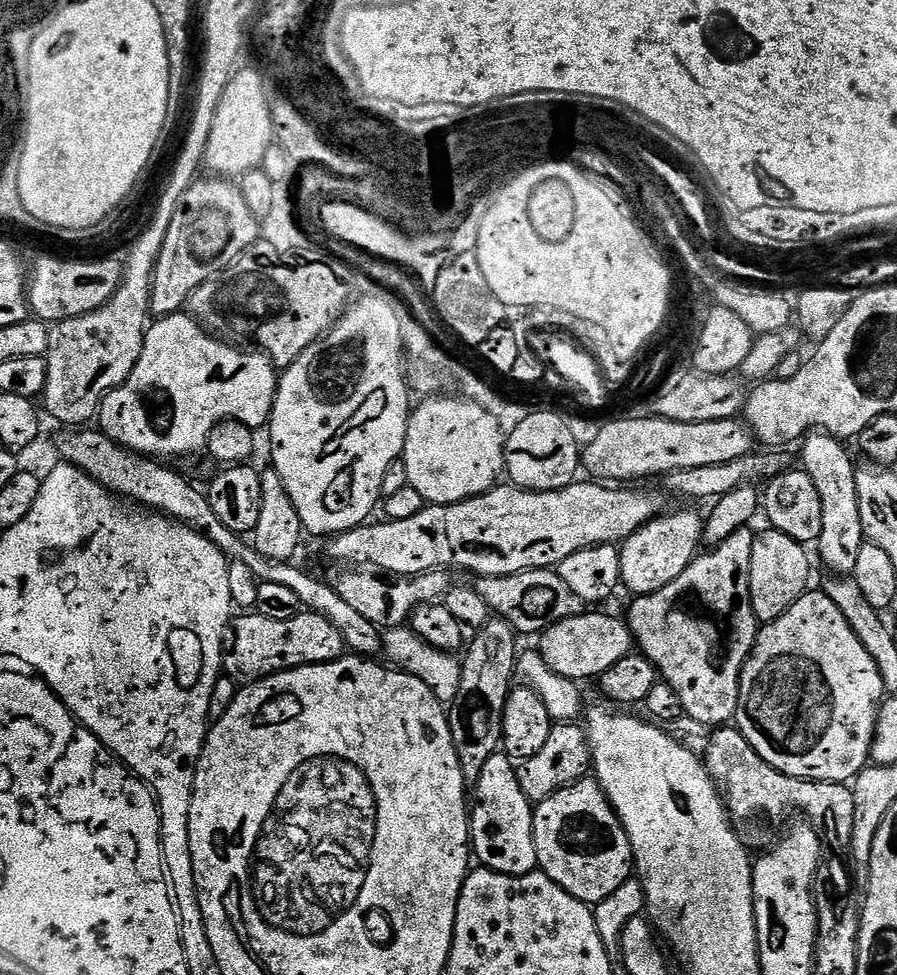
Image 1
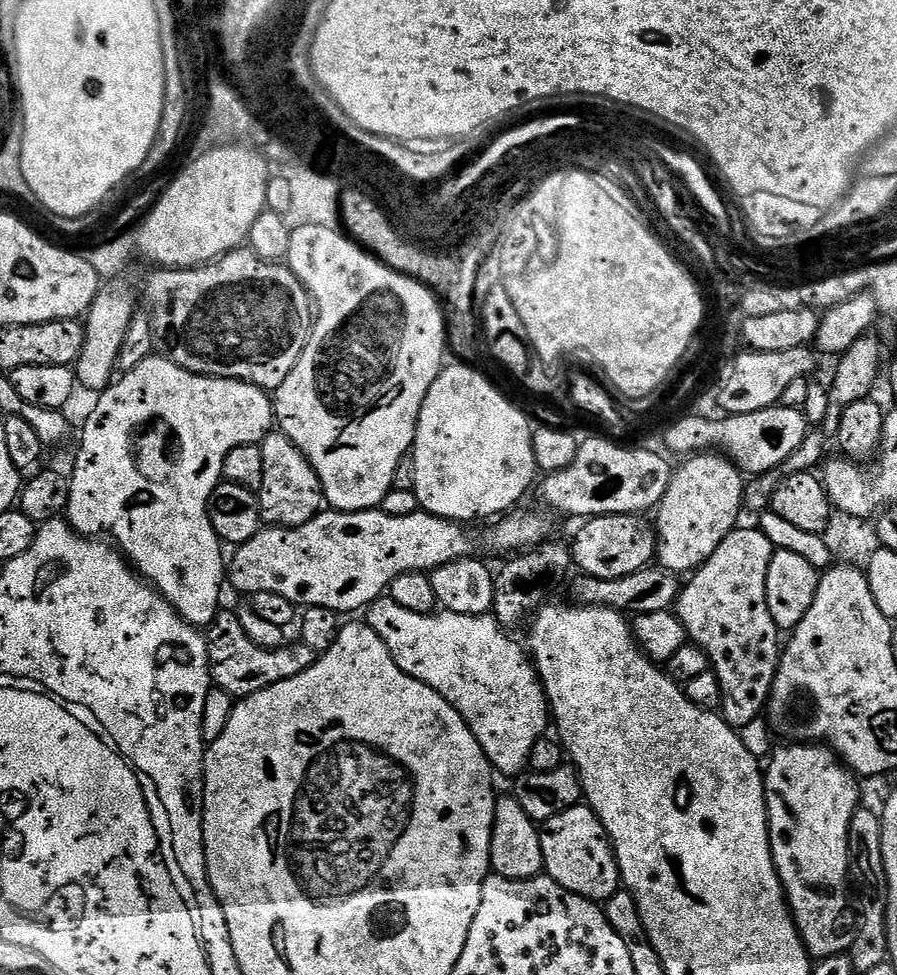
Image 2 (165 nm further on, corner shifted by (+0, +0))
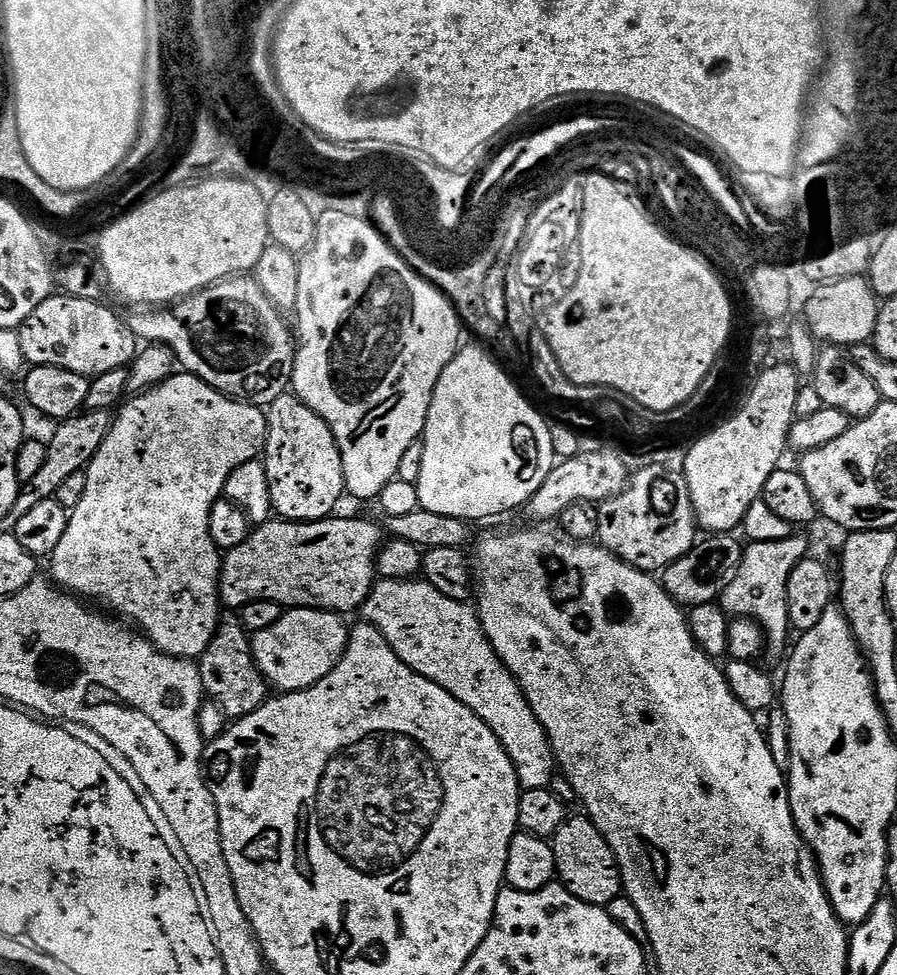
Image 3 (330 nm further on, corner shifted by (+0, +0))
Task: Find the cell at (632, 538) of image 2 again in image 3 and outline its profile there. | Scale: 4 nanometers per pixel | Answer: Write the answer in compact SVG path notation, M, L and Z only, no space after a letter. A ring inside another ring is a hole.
M652 465L633 471L623 492L599 505L597 537L600 547L622 562L649 574L663 573L698 542L698 525L683 472Z

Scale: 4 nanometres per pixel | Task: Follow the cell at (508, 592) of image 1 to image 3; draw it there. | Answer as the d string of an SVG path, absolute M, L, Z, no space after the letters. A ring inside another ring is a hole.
M732 534L705 535L685 556L678 558L678 562L664 569L663 586L681 608L691 610L703 604L715 604L726 590L726 586L734 582L745 549L745 545L739 544L736 538Z

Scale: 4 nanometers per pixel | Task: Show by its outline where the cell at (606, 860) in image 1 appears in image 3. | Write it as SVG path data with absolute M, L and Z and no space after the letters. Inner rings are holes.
M569 815L556 835L551 837L556 874L559 883L563 884L566 890L570 890L574 898L582 898L582 902L590 902L602 908L622 894L620 868L616 865L611 846L606 842L606 838L602 838L594 822L588 819L587 815L579 815Z

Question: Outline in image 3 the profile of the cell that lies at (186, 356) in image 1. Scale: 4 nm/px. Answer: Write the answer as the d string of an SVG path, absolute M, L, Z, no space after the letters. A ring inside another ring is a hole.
M181 371L179 374L173 374L162 383L155 384L148 391L125 399L122 407L115 413L112 429L108 432L107 438L102 442L102 446L98 446L98 454L94 454L94 458L88 464L86 490L78 506L71 508L66 534L62 534L62 542L58 542L58 546L50 557L51 579L69 594L87 598L89 601L97 600L98 603L105 604L105 606L100 605L105 609L113 608L113 610L108 610L135 625L152 641L152 645L159 652L165 652L168 656L177 656L183 660L195 661L206 650L206 646L210 646L222 615L220 598L222 552L216 547L214 538L210 538L210 510L214 502L223 497L226 478L230 478L230 474L234 474L234 470L238 470L242 462L255 460L263 453L267 433L268 417L263 407L225 396L224 393L211 388L206 381L199 380L190 372Z

